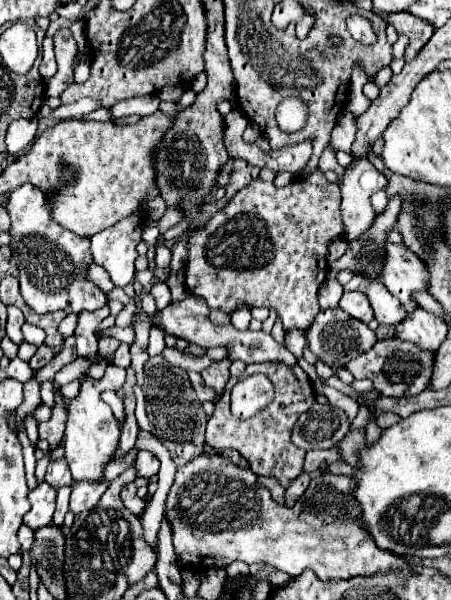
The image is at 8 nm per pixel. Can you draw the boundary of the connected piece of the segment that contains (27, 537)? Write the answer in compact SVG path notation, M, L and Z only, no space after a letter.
M22 524L17 533L18 540L21 544L21 548L29 552L34 542L34 531L27 525Z

